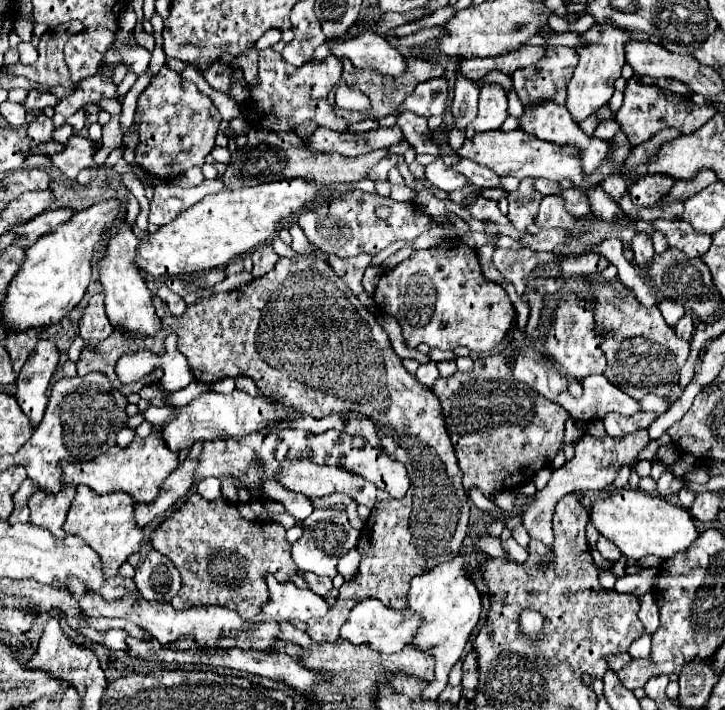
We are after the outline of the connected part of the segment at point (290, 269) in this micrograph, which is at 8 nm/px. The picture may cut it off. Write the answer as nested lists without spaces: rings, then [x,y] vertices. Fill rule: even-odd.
[[[301,253],[297,255],[295,261],[289,261],[289,259],[281,257],[281,259],[277,261],[277,265],[273,267],[273,271],[269,271],[267,275],[263,275],[263,277],[259,277],[259,279],[255,279],[255,281],[251,281],[251,283],[247,283],[247,285],[243,285],[243,287],[239,287],[239,289],[235,289],[235,291],[217,293],[217,295],[211,297],[211,299],[197,299],[193,305],[187,307],[187,311],[185,311],[183,315],[171,315],[169,309],[167,309],[167,303],[161,301],[157,295],[153,297],[153,305],[155,305],[155,311],[157,311],[157,315],[159,315],[159,319],[161,319],[161,329],[155,333],[155,337],[127,339],[127,335],[123,335],[123,329],[117,327],[117,329],[113,331],[111,337],[107,337],[103,343],[97,345],[97,351],[89,353],[87,349],[83,349],[83,355],[81,355],[81,359],[77,361],[77,373],[79,373],[79,375],[87,375],[87,373],[91,373],[91,371],[103,371],[103,373],[107,375],[107,379],[111,379],[111,385],[113,385],[119,393],[123,393],[123,395],[137,393],[137,391],[141,391],[141,387],[151,385],[151,373],[149,373],[147,377],[143,377],[139,383],[121,385],[119,377],[115,375],[115,363],[117,363],[117,359],[119,359],[123,353],[133,353],[133,351],[137,351],[137,349],[147,349],[147,351],[151,351],[151,353],[155,353],[155,355],[163,355],[163,353],[165,353],[165,345],[163,345],[165,337],[167,337],[169,333],[175,333],[175,335],[177,335],[177,351],[183,353],[183,355],[187,357],[189,367],[191,367],[191,371],[193,371],[193,375],[195,375],[195,381],[201,381],[201,383],[209,383],[209,385],[211,385],[211,383],[215,383],[215,381],[219,381],[219,379],[225,379],[225,377],[251,377],[251,379],[257,383],[257,387],[259,387],[259,391],[261,391],[263,395],[279,395],[279,399],[283,399],[283,403],[291,403],[291,407],[299,407],[301,413],[309,413],[309,415],[313,415],[313,417],[317,417],[317,419],[319,419],[319,417],[325,417],[325,415],[331,415],[331,413],[345,413],[345,411],[361,413],[361,415],[367,415],[369,419],[375,419],[375,423],[379,423],[381,449],[383,449],[389,457],[393,457],[393,459],[405,463],[407,467],[413,467],[413,479],[411,479],[411,485],[413,486],[409,488],[403,499],[397,499],[395,505],[385,502],[388,504],[388,508],[385,508],[387,514],[384,515],[385,519],[383,520],[380,519],[380,515],[382,515],[380,505],[382,502],[375,503],[374,514],[370,514],[365,522],[364,527],[361,529],[359,543],[357,543],[357,551],[359,551],[359,555],[361,555],[359,575],[357,575],[349,585],[343,585],[343,587],[339,589],[339,597],[337,597],[335,605],[329,607],[329,613],[325,615],[323,621],[317,621],[315,625],[311,625],[309,635],[311,635],[311,639],[317,641],[317,643],[319,643],[319,641],[331,641],[331,643],[337,641],[337,639],[339,639],[339,629],[341,629],[341,625],[347,621],[347,615],[349,615],[351,607],[353,607],[355,603],[363,601],[363,599],[369,599],[369,597],[377,597],[385,607],[391,607],[391,609],[395,609],[395,611],[405,609],[405,607],[407,607],[407,587],[409,587],[411,579],[413,579],[415,575],[423,575],[423,571],[431,571],[431,567],[437,567],[439,563],[445,563],[447,559],[453,559],[453,557],[459,553],[459,547],[461,547],[461,543],[463,543],[463,539],[465,539],[465,531],[467,531],[467,523],[469,523],[469,495],[467,495],[467,491],[465,491],[465,487],[463,487],[463,483],[461,483],[461,469],[457,467],[455,451],[453,451],[451,439],[449,439],[447,429],[445,429],[445,421],[443,421],[443,413],[441,413],[441,403],[439,403],[439,399],[433,395],[433,391],[431,391],[429,387],[421,385],[421,383],[415,379],[415,375],[407,373],[407,369],[403,367],[401,359],[395,355],[395,351],[393,351],[393,347],[391,347],[391,343],[389,343],[387,333],[385,333],[383,327],[377,323],[377,319],[367,311],[367,307],[351,293],[351,289],[335,275],[335,271],[333,271],[325,261],[321,261],[321,259],[317,259],[317,257],[301,255]],[[423,485],[425,485],[425,497],[413,497],[413,487],[423,487]]]

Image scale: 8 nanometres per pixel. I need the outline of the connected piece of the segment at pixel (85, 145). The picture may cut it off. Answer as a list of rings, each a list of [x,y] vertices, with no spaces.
[[[71,135],[63,147],[61,153],[47,155],[51,165],[57,167],[65,177],[75,179],[81,169],[87,169],[93,163],[95,155],[95,145],[93,141],[81,137],[81,135]]]

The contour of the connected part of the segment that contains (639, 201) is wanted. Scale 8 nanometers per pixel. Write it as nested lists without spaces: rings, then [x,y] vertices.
[[[645,175],[643,179],[635,181],[629,189],[629,197],[633,205],[641,207],[653,207],[657,201],[661,201],[673,185],[673,179],[667,175]]]

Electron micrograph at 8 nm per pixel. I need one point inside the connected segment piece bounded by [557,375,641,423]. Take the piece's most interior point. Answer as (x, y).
(599, 397)

